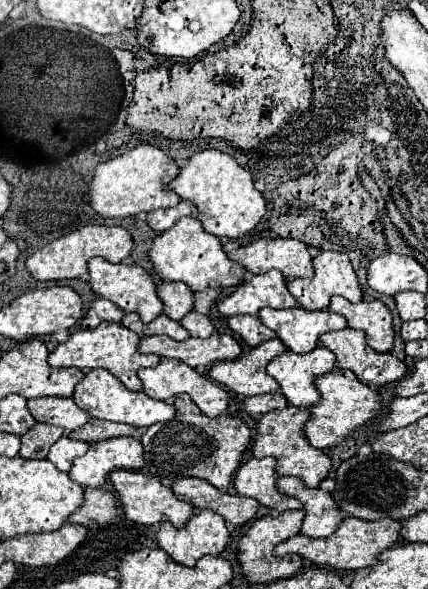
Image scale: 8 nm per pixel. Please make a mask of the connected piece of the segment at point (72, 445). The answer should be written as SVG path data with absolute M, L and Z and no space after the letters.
M62 437L50 447L46 459L52 461L60 471L70 471L72 459L84 455L86 451L88 451L88 443L76 441L76 439L70 439L70 437Z

